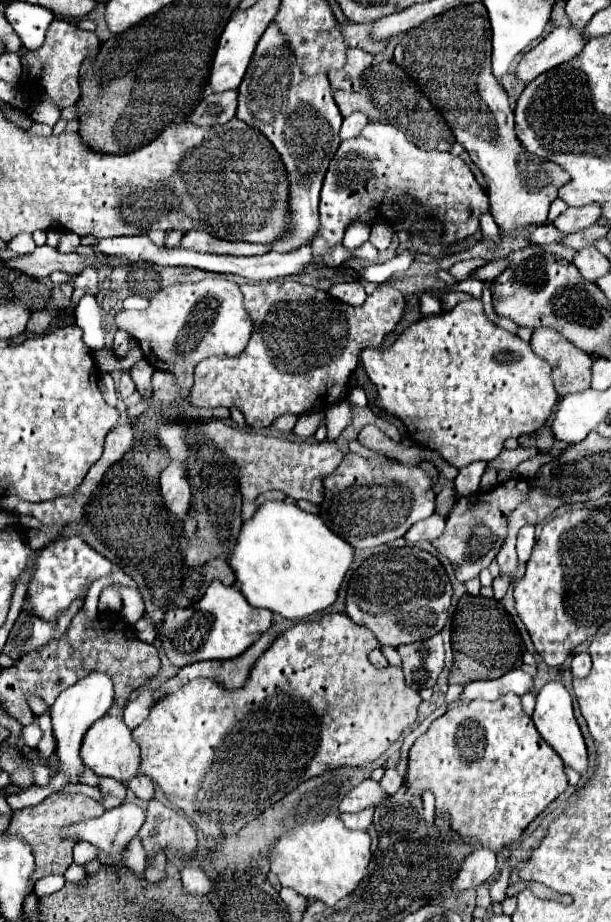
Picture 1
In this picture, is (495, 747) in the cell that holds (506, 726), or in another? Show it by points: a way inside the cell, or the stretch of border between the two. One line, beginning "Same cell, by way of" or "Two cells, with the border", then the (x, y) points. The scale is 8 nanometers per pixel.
Same cell, by way of (509, 743)

